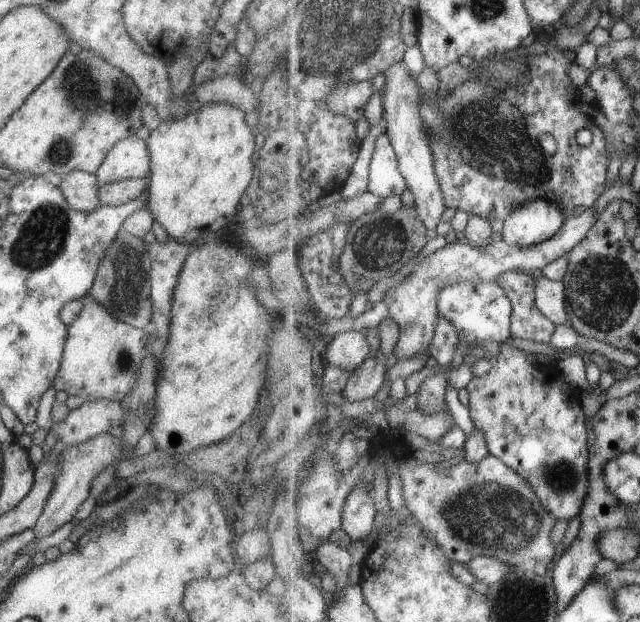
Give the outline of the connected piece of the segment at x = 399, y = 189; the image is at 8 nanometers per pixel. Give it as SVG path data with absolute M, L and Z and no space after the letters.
M388 133L378 136L375 154L370 164L368 190L386 198L403 194L409 188L401 174L398 156Z

